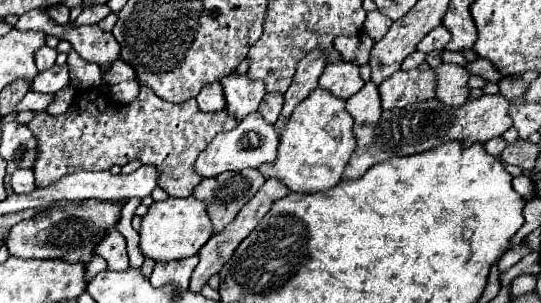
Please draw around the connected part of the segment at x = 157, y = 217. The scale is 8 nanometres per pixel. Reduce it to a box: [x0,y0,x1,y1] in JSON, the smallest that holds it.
[140,198,212,262]

